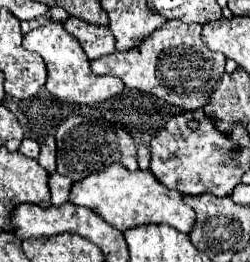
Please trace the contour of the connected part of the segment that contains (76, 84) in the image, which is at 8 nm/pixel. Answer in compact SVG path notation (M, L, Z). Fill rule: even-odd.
M50 21L48 25L42 25L38 29L32 29L28 35L24 35L22 43L28 51L38 53L48 69L48 81L46 89L58 97L60 101L76 103L76 105L94 105L102 103L118 93L122 93L124 83L118 77L98 77L90 69L90 61L86 59L86 53L82 51L80 43L74 39L74 35L68 35L68 31L58 21Z

